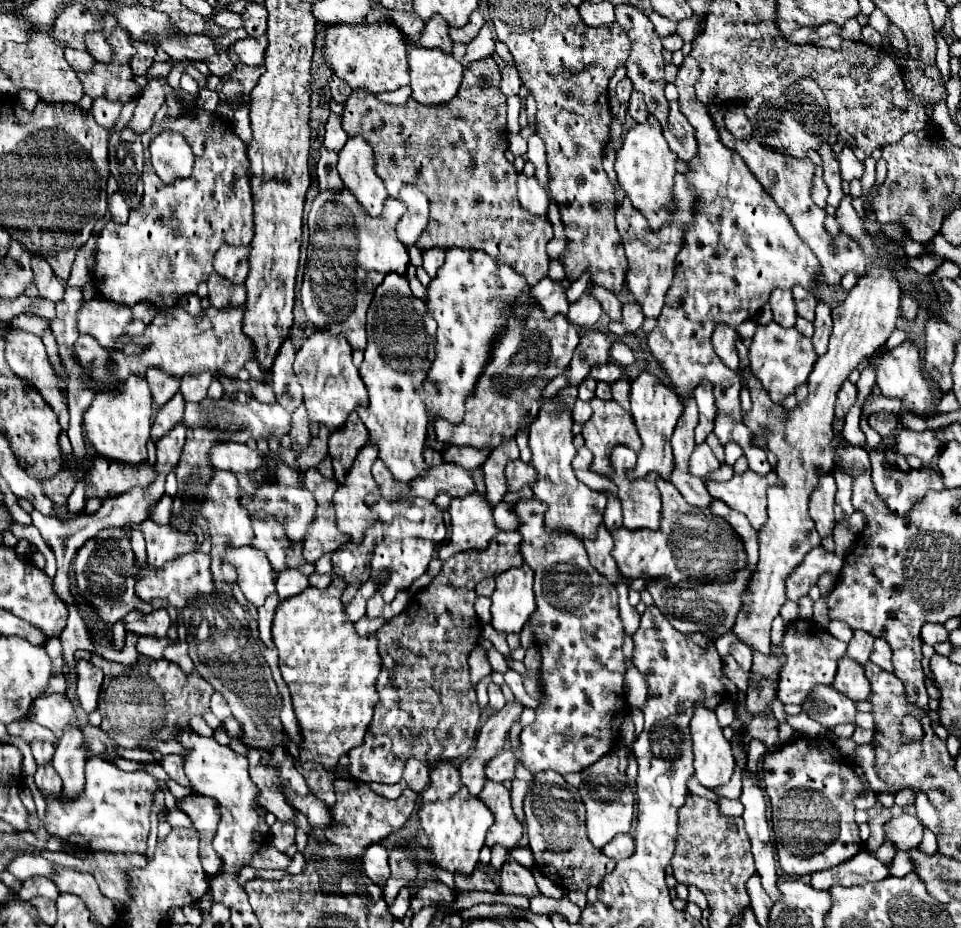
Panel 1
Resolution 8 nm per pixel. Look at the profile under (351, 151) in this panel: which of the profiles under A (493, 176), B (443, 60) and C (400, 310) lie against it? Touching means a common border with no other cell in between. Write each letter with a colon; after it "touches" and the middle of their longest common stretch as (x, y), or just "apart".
A: touches (374, 159)
B: apart
C: apart

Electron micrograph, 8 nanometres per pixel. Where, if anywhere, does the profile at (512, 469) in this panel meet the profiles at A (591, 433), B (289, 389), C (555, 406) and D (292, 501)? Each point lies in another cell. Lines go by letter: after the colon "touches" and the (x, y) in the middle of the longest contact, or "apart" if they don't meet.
A: apart
B: apart
C: touches (536, 471)
D: apart

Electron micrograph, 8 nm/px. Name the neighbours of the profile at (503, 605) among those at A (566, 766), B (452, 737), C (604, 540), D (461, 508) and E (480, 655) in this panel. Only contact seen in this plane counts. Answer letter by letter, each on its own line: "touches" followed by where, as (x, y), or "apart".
A: touches (532, 588)
B: touches (511, 567)
C: apart
D: apart
E: apart

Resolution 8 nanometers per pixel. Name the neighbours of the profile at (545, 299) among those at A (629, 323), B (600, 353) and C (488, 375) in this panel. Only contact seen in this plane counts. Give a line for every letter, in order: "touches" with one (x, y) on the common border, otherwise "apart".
A: apart
B: apart
C: touches (544, 310)

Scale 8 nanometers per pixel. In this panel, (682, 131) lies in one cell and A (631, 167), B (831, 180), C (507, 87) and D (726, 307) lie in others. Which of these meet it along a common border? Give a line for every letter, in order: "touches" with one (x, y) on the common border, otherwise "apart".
A: touches (669, 145)
B: apart
C: apart
D: touches (692, 127)

